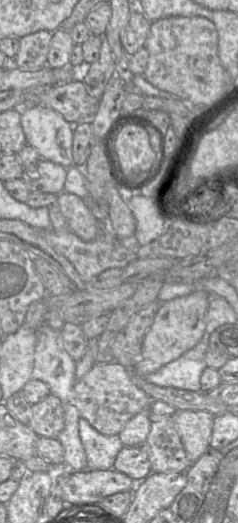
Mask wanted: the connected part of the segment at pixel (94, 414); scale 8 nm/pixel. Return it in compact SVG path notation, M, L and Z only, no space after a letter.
M115 360L110 363L95 364L72 391L72 404L82 418L99 433L106 436L119 435L124 426L137 414L150 410L152 400L134 383L134 373Z

